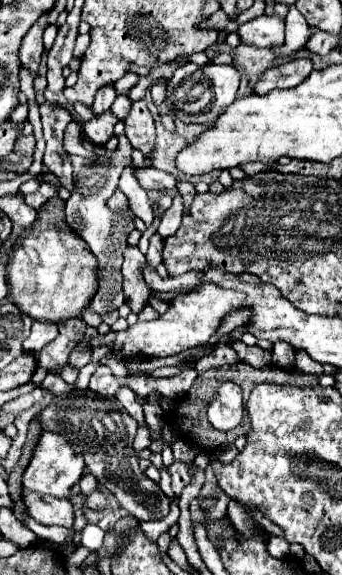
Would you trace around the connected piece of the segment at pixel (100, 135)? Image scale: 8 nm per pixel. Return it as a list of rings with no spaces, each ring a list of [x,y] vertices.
[[[106,111],[106,113],[94,117],[92,121],[84,123],[82,125],[82,133],[94,145],[106,145],[112,139],[112,135],[114,135],[114,125],[116,123],[118,123],[118,119],[110,111]]]

